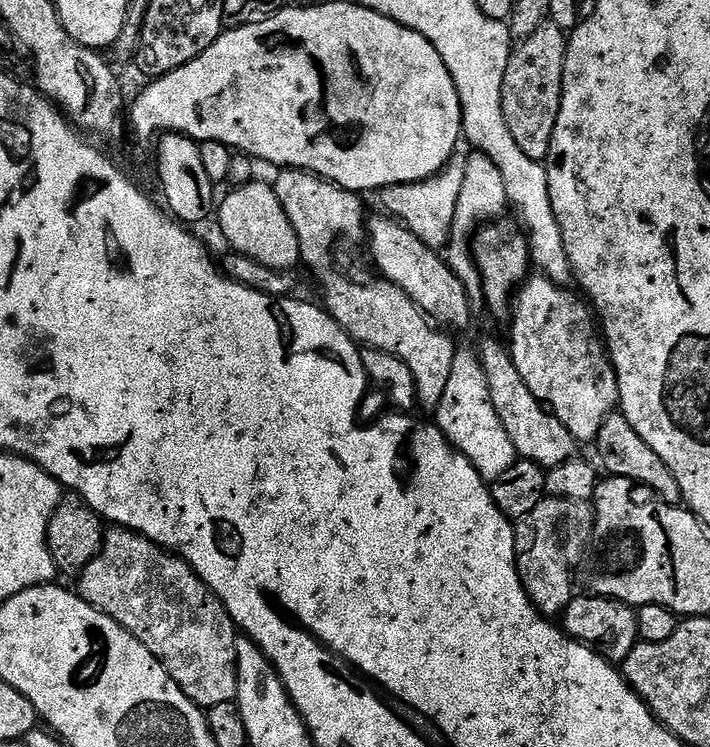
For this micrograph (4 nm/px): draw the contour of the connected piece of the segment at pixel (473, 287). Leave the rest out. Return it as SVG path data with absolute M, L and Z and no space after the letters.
M473 151L466 162L466 180L462 185L462 192L458 197L457 209L454 212L452 232L449 234L446 245L446 259L454 278L462 282L462 290L468 295L469 309L483 309L484 287L482 286L482 274L476 269L476 259L472 256L472 237L486 224L491 224L509 211L508 195L506 194L506 182L502 182L502 174L498 166L490 162L480 152Z

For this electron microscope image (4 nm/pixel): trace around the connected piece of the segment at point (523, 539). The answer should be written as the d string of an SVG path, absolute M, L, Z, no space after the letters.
M546 498L526 518L515 521L516 569L522 586L545 618L556 618L570 606L574 589L572 575L584 560L584 551L593 543L592 527L596 525L596 514L589 501L574 502L566 498Z

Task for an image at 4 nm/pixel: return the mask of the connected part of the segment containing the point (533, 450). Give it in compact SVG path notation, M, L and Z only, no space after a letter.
M484 340L478 347L478 359L486 374L490 402L494 402L502 426L506 426L506 434L510 434L510 442L514 442L517 457L539 464L545 470L573 459L577 455L578 442L570 430L566 430L566 426L562 426L562 422L558 422L558 418L547 411L538 398L534 398L534 394L530 394L526 382L522 382L522 374L518 374L518 366L514 366L511 351L496 340Z

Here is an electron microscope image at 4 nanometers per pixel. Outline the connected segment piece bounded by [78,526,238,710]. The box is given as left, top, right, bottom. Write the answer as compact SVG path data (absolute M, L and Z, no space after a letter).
M109 527L104 533L104 544L94 562L80 573L78 577L78 594L81 598L92 604L99 612L104 612L118 626L122 626L178 682L182 694L190 698L198 707L205 710L214 706L222 706L222 702L233 702L238 694L238 662L236 661L236 642L238 629L236 623L230 618L226 606L211 592L198 578L198 574L181 558L159 548L153 540L139 536L128 528Z

